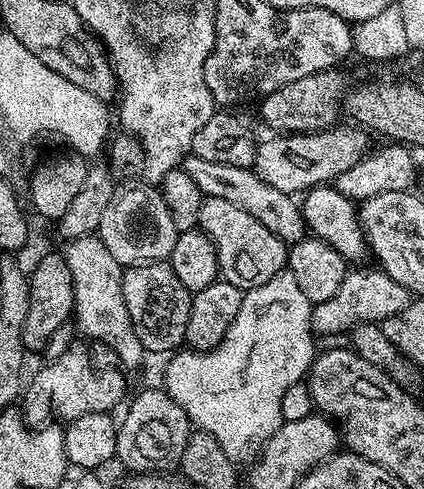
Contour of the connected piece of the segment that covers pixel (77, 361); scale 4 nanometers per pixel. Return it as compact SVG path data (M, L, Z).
M71 348L64 356L59 356L42 366L44 367L33 376L32 383L30 378L22 394L23 401L28 401L22 406L22 413L28 425L33 428L51 423L52 414L61 414L64 420L86 416L90 412L106 414L115 411L114 408L120 401L125 401L124 378L119 374L121 371L96 371L84 350Z

